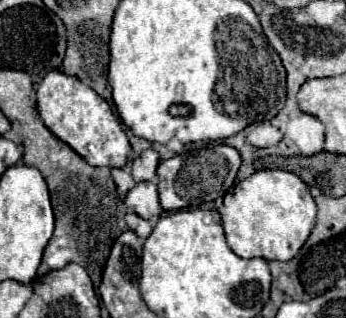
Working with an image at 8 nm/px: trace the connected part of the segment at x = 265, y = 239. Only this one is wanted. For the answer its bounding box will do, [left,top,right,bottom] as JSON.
[221,169,317,259]

